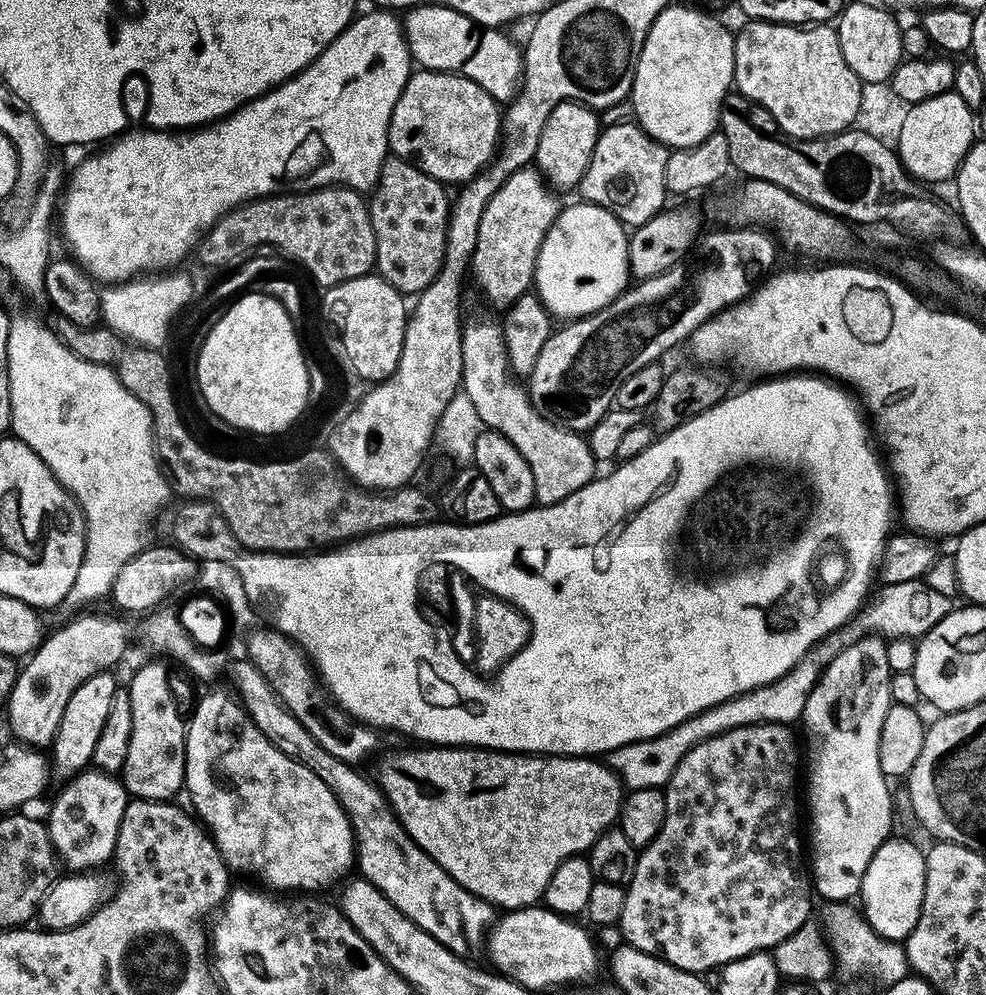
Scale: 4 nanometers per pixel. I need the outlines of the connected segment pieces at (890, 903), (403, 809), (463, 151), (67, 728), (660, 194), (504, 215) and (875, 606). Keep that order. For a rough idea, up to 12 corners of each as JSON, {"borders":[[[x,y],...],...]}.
{"borders":[[[889,838],[860,887],[864,919],[906,942],[922,914],[928,858]],[[428,746],[375,783],[500,910],[621,819],[596,758]],[[413,71],[388,146],[445,186],[502,147],[501,105],[461,74]],[[102,674],[75,691],[52,743],[53,779],[92,765],[120,685]],[[636,122],[601,131],[579,195],[635,230],[665,211],[670,152]],[[529,166],[482,214],[471,275],[496,308],[529,293],[562,211]],[[925,581],[886,584],[861,638],[920,640],[954,610]]]}

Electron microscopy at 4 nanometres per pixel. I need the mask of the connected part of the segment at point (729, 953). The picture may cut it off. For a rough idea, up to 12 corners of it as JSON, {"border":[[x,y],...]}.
{"border":[[791,727],[700,744],[618,928],[683,972],[806,923]]}

